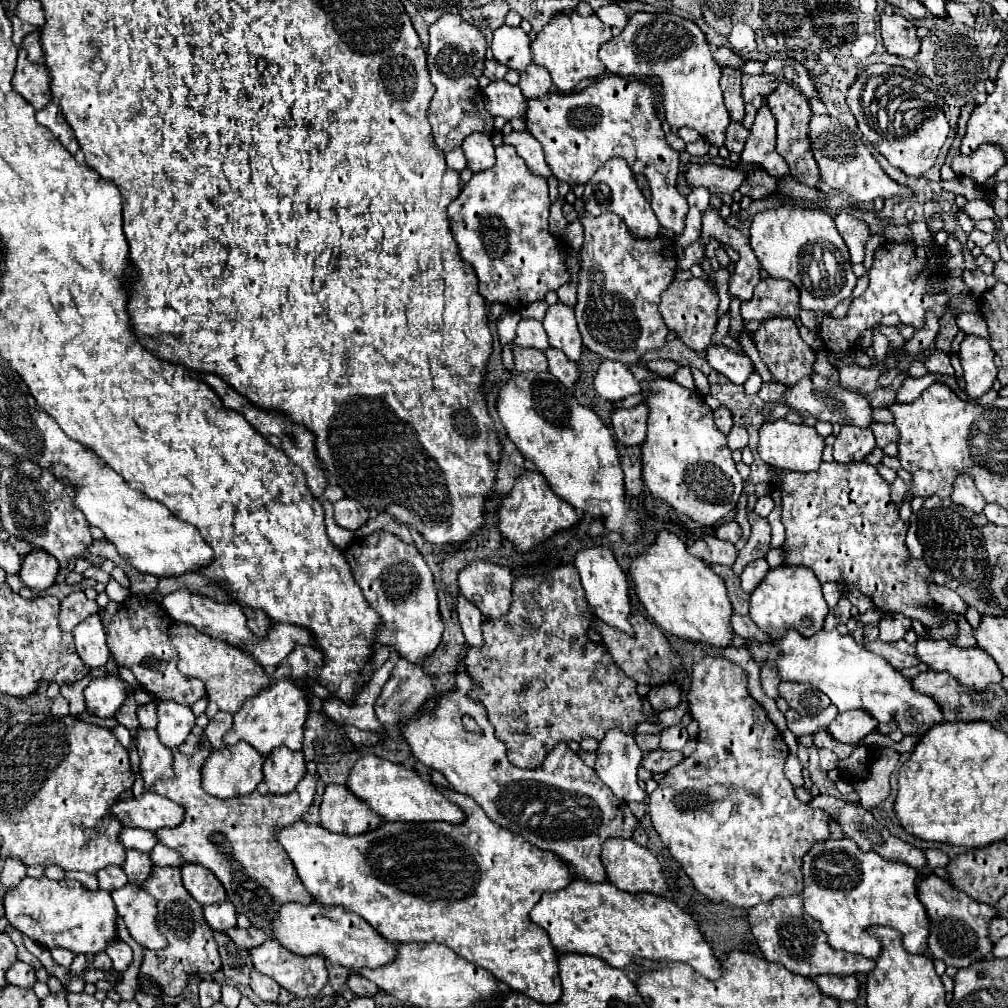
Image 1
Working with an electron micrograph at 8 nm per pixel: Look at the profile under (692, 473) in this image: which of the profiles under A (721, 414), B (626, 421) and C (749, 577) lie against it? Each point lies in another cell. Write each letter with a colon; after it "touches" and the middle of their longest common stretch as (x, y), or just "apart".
A: touches (716, 425)
B: touches (646, 423)
C: apart

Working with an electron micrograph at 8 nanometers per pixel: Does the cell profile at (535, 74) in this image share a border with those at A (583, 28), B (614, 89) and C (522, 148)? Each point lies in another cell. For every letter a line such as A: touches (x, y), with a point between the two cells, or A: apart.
A: touches (545, 69)
B: touches (538, 97)
C: apart

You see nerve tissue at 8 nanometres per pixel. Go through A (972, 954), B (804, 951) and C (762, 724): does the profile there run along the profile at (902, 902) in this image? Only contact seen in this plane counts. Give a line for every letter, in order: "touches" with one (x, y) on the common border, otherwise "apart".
A: touches (925, 912)
B: touches (826, 935)
C: touches (802, 857)

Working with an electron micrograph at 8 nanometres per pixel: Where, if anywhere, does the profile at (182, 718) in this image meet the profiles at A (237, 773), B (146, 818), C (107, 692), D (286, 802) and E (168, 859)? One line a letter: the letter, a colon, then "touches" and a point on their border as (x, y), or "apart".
A: apart
B: apart
C: apart
D: touches (181, 742)
E: apart

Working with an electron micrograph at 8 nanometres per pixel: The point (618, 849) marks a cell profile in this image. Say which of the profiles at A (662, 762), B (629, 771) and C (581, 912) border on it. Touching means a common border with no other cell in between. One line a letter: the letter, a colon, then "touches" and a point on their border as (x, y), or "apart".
A: apart
B: apart
C: touches (631, 892)

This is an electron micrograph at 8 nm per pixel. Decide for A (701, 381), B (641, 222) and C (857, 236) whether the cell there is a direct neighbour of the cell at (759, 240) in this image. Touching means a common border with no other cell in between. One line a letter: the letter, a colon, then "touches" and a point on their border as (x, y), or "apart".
A: apart
B: apart
C: touches (843, 240)

